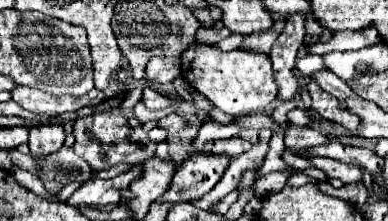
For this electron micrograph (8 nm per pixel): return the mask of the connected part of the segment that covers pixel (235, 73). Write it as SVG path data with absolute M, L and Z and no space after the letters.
M193 40L181 54L181 76L207 100L211 100L211 104L233 118L241 114L261 112L277 98L271 60L267 54L253 50L237 48L231 52L223 52L211 44Z

